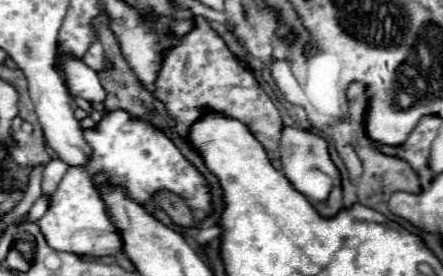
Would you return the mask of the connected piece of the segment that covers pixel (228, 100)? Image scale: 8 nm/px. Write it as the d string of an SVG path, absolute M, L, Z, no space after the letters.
M193 16L193 22L193 30L185 34L177 42L177 46L163 54L161 70L155 80L155 98L159 98L165 104L167 112L177 120L177 132L181 138L187 136L187 130L191 126L191 122L187 120L193 120L195 116L199 118L205 110L217 110L225 116L245 122L253 136L263 144L271 164L279 170L281 160L279 152L275 156L275 132L279 142L283 124L277 106L265 94L255 74L251 70L245 70L245 64L239 62L225 40L209 26L209 22L201 16Z

